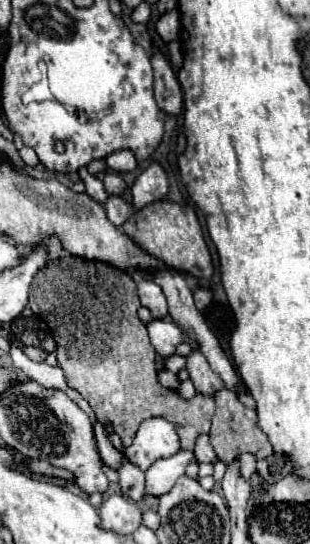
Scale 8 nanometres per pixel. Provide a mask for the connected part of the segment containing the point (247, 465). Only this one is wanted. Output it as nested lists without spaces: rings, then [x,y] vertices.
[[[242,453],[240,463],[242,463],[242,475],[250,479],[250,475],[256,471],[256,457],[252,453]]]

